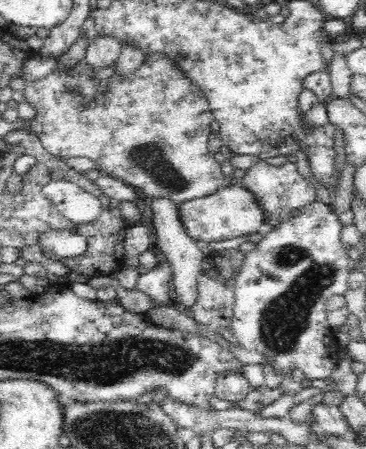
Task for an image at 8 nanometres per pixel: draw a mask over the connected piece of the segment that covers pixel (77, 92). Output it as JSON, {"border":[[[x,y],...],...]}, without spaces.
{"border":[[[151,52],[131,73],[115,72],[104,80],[96,80],[96,71],[95,66],[83,59],[72,68],[60,68],[56,63],[44,78],[26,80],[22,92],[35,108],[28,130],[36,132],[50,154],[64,159],[86,157],[97,164],[101,173],[124,180],[150,199],[164,196],[178,204],[215,194],[228,185],[221,165],[208,149],[210,123],[214,120],[208,99],[172,57]]]}

